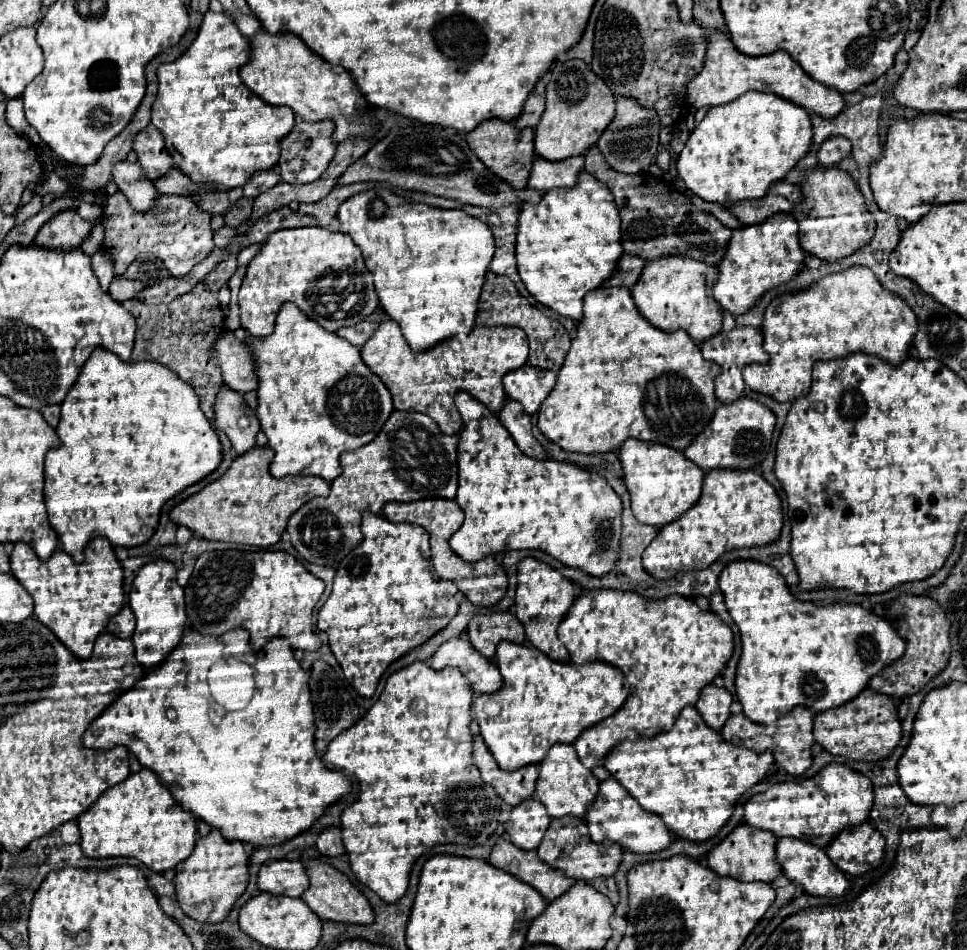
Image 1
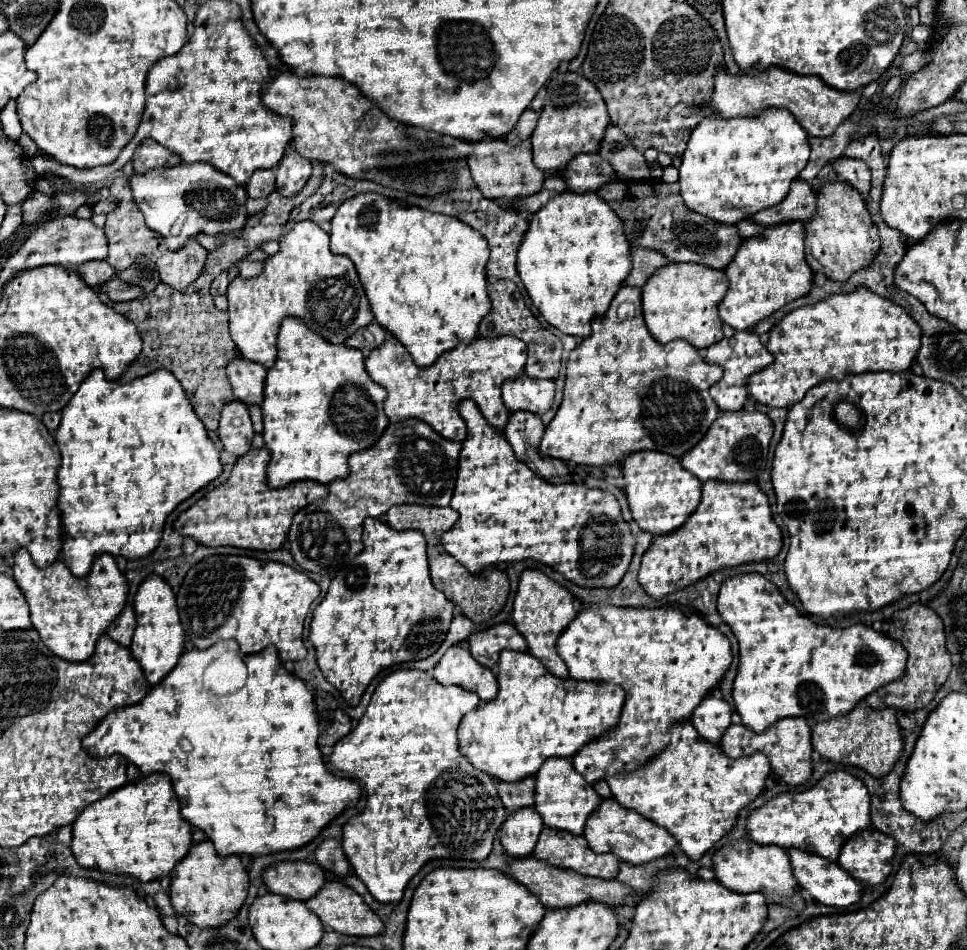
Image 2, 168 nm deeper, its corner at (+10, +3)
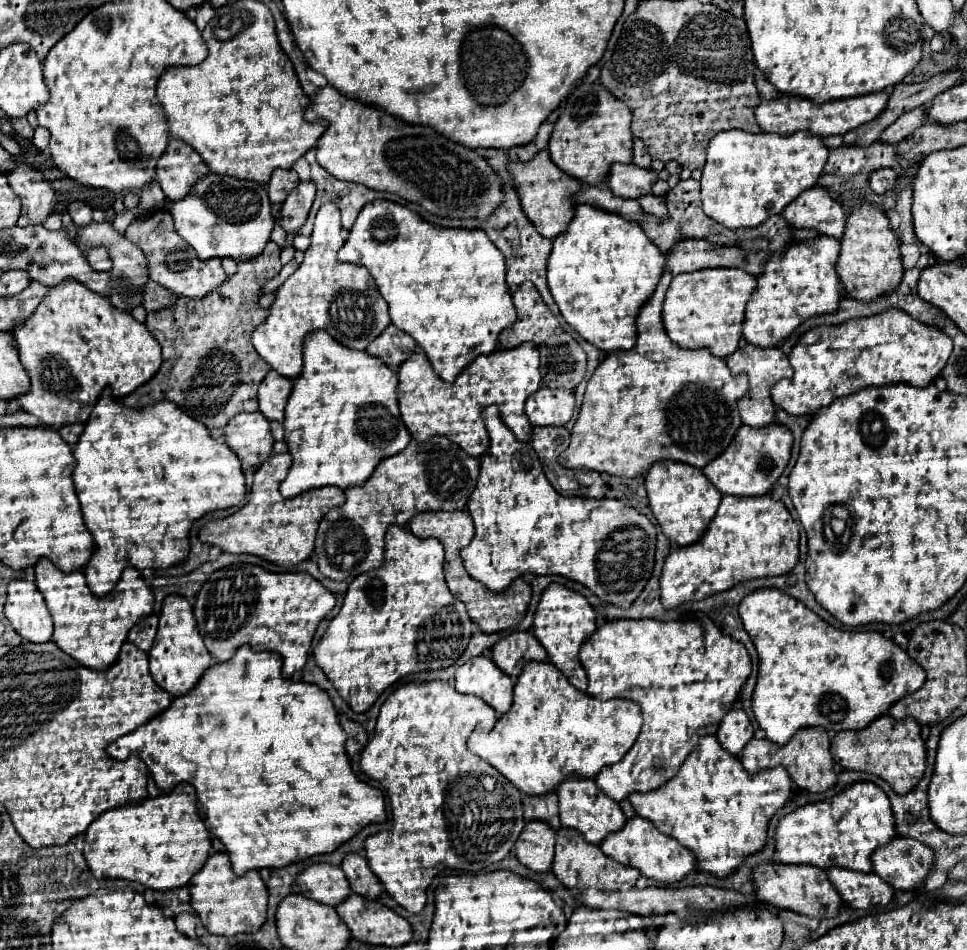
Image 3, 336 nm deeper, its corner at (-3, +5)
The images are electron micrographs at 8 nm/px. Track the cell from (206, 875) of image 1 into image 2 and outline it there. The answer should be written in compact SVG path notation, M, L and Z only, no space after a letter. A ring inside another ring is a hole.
M203 840L197 842L189 848L185 860L181 860L173 870L171 870L171 904L175 908L177 914L183 914L189 922L201 926L201 928L213 928L213 926L223 926L225 922L229 922L237 910L241 908L245 896L247 896L247 888L249 888L249 876L245 866L241 864L239 856L219 856L215 846L211 844L211 840Z

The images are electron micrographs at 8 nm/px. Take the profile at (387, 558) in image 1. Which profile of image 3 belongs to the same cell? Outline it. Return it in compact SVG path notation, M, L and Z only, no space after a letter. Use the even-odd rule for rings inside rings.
M390 526L386 532L384 566L360 574L350 584L340 614L330 620L324 638L314 648L314 662L354 712L366 712L376 698L400 678L416 672L448 668L464 654L476 624L470 620L466 606L450 594L442 566L444 550L438 540L420 540L406 528Z

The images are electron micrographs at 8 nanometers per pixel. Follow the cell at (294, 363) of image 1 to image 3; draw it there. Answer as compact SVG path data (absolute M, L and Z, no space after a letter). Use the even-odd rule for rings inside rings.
M322 330L308 334L304 342L304 370L300 378L294 380L294 390L288 400L284 418L286 444L290 448L294 464L280 486L282 496L294 498L302 492L324 486L338 486L342 490L350 486L360 486L372 476L382 458L402 452L410 444L412 436L400 418L396 390L396 372L392 372L380 358L372 358L366 352L350 350Z

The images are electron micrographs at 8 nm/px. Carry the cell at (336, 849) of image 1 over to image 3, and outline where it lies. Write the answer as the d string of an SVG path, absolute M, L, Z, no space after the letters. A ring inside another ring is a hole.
M348 854L346 860L342 862L342 870L346 878L350 880L352 892L360 894L368 900L378 900L382 894L382 884L376 878L376 874L370 870L368 862L360 854Z

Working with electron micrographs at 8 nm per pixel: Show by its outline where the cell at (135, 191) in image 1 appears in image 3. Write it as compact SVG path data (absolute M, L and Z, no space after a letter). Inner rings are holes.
M208 174L184 200L172 202L176 232L198 252L202 260L232 258L236 262L258 258L270 242L274 228L272 204L264 184L242 182L230 176Z

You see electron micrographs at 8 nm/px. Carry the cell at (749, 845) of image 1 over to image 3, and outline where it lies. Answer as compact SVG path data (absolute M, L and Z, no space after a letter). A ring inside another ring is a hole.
M762 864L754 872L756 896L762 898L764 904L770 904L778 910L792 910L796 914L804 914L810 918L824 918L828 910L838 912L844 904L838 890L832 886L824 870L812 866L782 866L782 864Z

